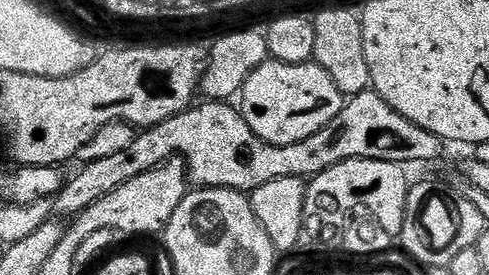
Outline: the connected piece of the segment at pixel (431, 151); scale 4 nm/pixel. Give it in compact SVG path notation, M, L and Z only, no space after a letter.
M374 89L366 90L360 94L352 94L344 101L341 112L321 128L321 132L313 132L313 136L305 136L305 140L297 140L297 144L269 144L245 124L242 113L230 101L227 100L203 100L198 104L192 105L189 110L182 110L177 116L165 120L156 126L149 126L140 129L135 135L133 144L129 148L122 149L121 152L114 153L113 156L105 156L102 160L93 160L86 163L75 175L68 177L64 181L63 187L53 199L53 210L56 215L64 219L74 219L89 204L97 204L109 192L121 188L121 184L129 184L129 180L134 180L136 176L141 176L150 170L156 170L158 166L171 161L178 156L183 159L187 167L188 179L199 188L221 188L222 190L241 190L250 192L261 188L261 184L269 184L269 180L285 180L286 178L301 178L310 180L316 178L325 168L333 168L333 164L341 164L345 160L385 160L386 162L435 162L439 158L439 153L445 149L442 138L433 136L433 132L427 132L425 128L417 128L413 120L407 120L385 104L381 96L375 93Z

